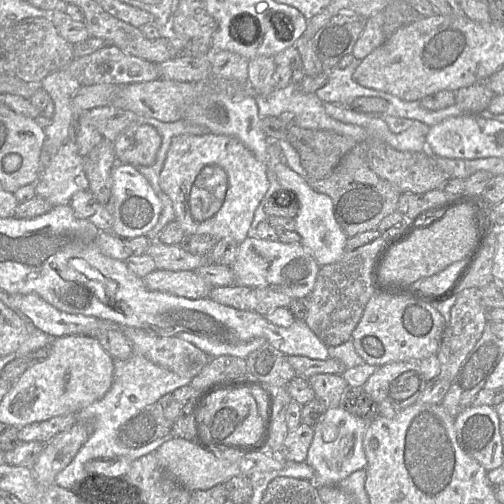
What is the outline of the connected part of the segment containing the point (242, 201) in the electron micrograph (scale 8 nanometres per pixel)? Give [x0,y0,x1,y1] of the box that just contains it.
[159,133,268,244]

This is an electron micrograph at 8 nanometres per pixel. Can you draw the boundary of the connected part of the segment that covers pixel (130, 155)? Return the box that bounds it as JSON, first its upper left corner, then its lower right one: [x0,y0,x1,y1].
[113,123,161,166]

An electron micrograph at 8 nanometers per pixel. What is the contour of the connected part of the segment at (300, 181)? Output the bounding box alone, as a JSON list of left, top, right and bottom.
[274,161,348,266]

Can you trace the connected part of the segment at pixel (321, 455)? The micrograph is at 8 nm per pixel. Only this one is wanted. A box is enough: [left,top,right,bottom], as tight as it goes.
[306,407,370,486]

